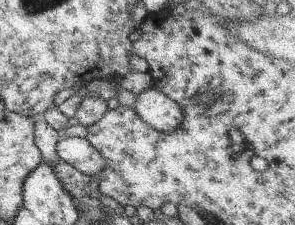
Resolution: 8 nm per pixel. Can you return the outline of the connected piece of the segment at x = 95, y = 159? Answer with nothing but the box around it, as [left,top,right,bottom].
[55,137,105,175]

